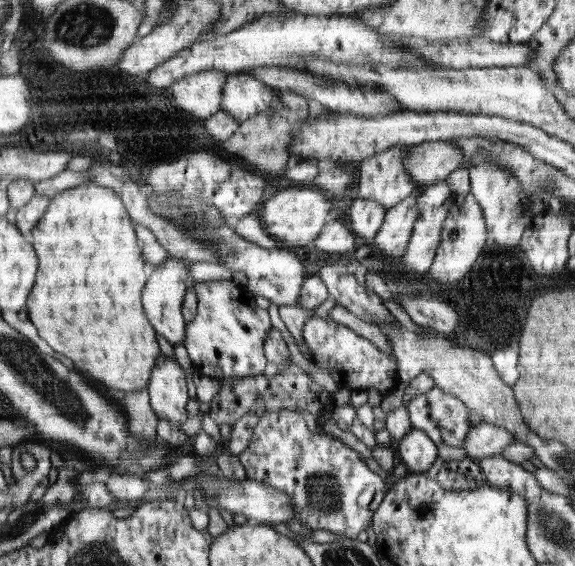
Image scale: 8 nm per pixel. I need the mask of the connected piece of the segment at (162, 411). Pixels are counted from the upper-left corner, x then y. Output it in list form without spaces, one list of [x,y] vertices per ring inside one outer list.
[[[157,356],[152,378],[147,386],[152,412],[158,419],[181,427],[188,420],[189,392],[185,384],[185,372],[174,356]]]

